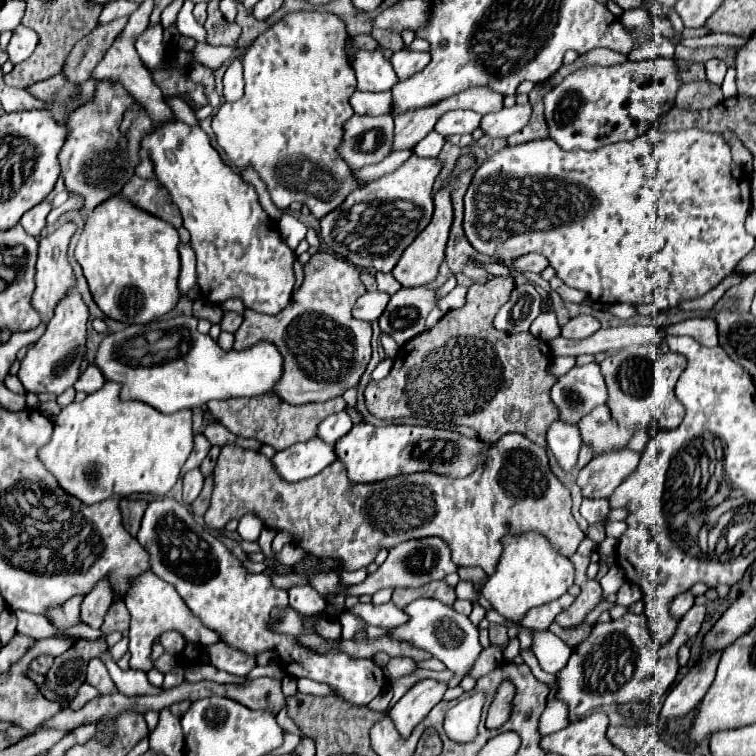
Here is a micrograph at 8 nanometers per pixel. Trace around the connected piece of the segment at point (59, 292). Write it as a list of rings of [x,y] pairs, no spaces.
[[[65,224],[39,240],[39,260],[35,276],[37,288],[31,302],[39,310],[43,322],[53,316],[53,308],[63,298],[63,294],[71,286],[75,286],[73,268],[67,262],[67,246],[73,232],[75,224]]]

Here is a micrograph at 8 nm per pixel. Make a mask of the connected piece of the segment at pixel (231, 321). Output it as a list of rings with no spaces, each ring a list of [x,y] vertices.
[[[223,310],[223,318],[221,318],[221,330],[225,332],[237,332],[237,328],[241,326],[243,322],[243,316],[239,312],[229,312],[229,310]]]

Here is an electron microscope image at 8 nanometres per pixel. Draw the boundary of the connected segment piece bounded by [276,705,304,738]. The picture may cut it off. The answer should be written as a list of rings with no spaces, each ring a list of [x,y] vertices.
[[[287,705],[277,714],[276,716],[277,722],[279,725],[286,731],[297,734],[300,738],[304,738],[300,729],[297,725],[290,719],[287,713]]]

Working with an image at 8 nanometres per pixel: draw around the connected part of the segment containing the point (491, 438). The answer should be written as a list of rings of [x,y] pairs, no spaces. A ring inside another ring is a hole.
[[[499,276],[485,284],[473,284],[467,292],[465,306],[449,310],[431,330],[403,344],[393,360],[389,376],[379,382],[371,380],[365,388],[369,412],[383,420],[411,416],[453,426],[469,426],[485,442],[495,442],[507,432],[521,432],[537,446],[545,448],[545,432],[549,424],[559,418],[559,412],[549,398],[549,390],[557,380],[555,376],[547,374],[547,366],[551,362],[549,344],[541,338],[535,338],[531,332],[507,334],[493,328],[493,316],[509,300],[513,286],[515,282],[511,276]]]

